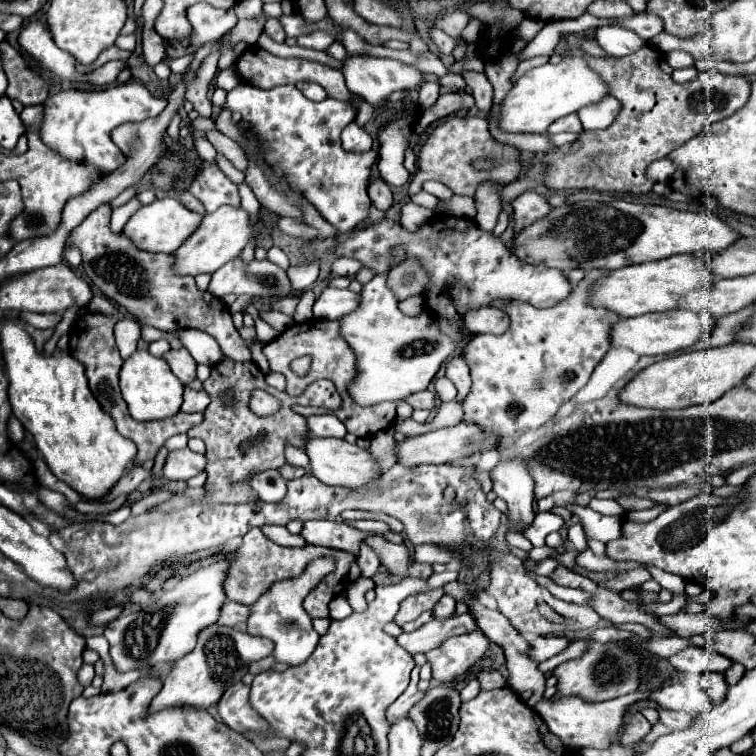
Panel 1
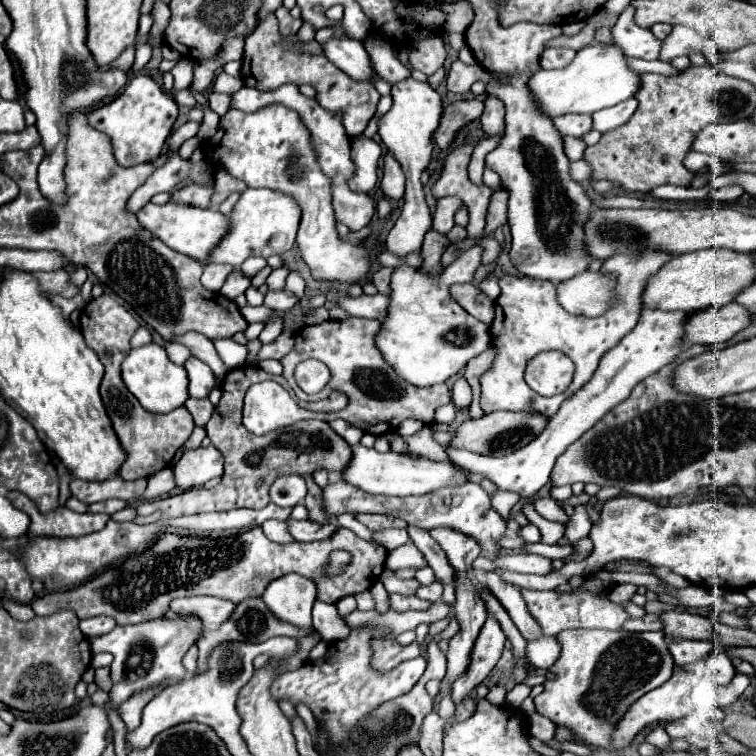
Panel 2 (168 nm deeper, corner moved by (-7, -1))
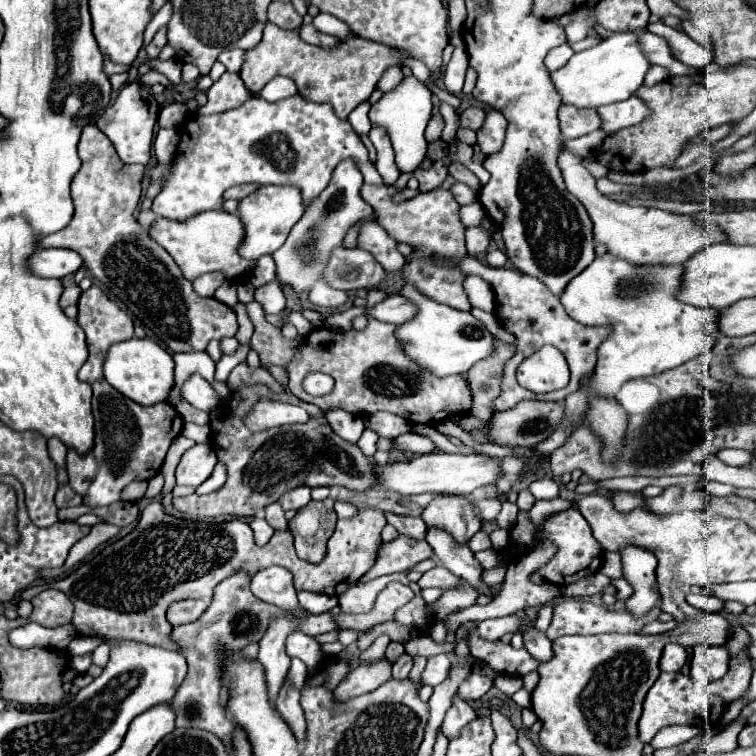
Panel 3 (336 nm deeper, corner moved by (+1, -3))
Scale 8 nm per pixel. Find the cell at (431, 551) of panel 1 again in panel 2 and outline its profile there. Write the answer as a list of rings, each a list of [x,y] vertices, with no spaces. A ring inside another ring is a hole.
[[[412,542],[388,552],[386,556],[386,568],[390,570],[402,570],[402,568],[418,570],[418,568],[424,568],[426,564],[428,562],[422,560],[422,552]]]

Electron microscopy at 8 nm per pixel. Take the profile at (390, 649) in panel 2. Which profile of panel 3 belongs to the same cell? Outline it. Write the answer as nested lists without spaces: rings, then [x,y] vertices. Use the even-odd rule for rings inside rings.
[[[378,660],[372,664],[360,664],[354,672],[350,672],[342,684],[338,684],[338,688],[334,688],[334,700],[336,702],[344,702],[350,698],[356,698],[360,694],[372,692],[376,690],[380,684],[390,680],[390,670],[392,670],[392,662]]]

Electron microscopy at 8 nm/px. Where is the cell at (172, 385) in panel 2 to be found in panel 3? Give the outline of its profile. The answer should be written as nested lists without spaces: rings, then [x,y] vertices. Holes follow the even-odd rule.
[[[130,338],[124,342],[112,344],[110,350],[106,352],[102,370],[110,386],[114,386],[120,394],[124,394],[126,398],[142,406],[166,402],[168,392],[174,386],[174,360],[164,348],[160,348],[150,338]]]

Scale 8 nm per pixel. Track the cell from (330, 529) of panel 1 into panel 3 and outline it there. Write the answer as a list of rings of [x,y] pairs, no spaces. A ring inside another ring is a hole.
[[[278,502],[264,508],[264,518],[274,530],[286,530],[288,528],[288,522],[284,518],[284,510],[282,510],[282,506]]]

